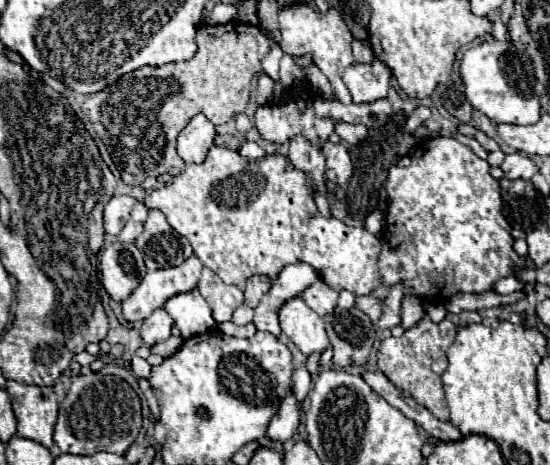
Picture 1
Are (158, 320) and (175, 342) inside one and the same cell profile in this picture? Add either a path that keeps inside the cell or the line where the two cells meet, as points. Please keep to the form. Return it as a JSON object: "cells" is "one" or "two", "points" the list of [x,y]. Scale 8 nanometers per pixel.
{"cells":"two","points":[[151,348],[153,345],[156,345],[161,341],[165,341],[165,339],[168,339],[170,336],[172,336]]}

